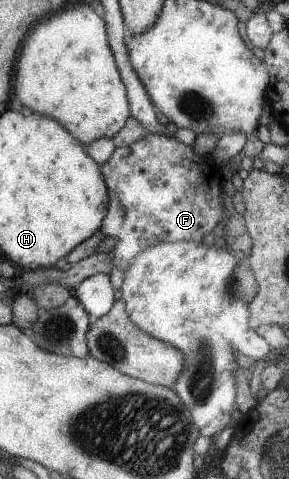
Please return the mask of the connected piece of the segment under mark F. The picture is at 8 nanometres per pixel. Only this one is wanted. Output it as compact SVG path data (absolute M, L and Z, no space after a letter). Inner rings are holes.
M147 133L131 145L115 148L111 157L101 164L104 179L107 181L110 201L107 217L100 227L105 237L117 237L113 268L125 271L128 265L145 248L158 243L188 241L201 242L201 238L219 223L223 215L223 191L221 168L209 155L197 155L195 148L176 141L169 135Z

